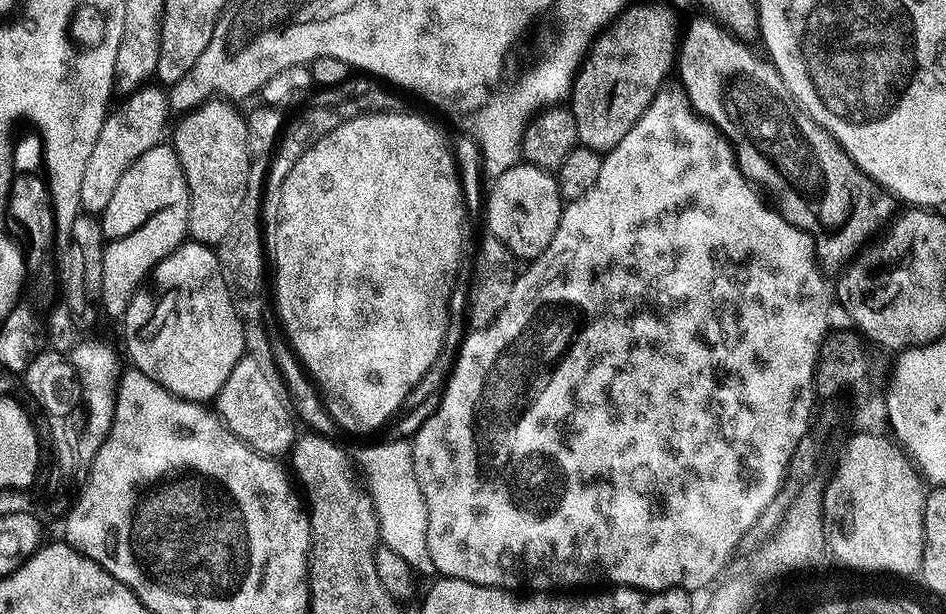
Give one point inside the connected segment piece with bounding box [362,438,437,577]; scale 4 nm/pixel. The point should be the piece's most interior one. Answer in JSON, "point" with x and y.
{"point":[393,486]}

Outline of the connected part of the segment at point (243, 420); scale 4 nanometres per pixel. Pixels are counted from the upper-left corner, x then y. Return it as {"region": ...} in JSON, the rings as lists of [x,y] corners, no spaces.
{"region":[[[244,355],[238,366],[230,370],[230,378],[226,378],[222,390],[217,394],[214,408],[225,426],[242,443],[250,445],[255,452],[260,452],[263,456],[280,458],[280,455],[283,452],[285,455],[294,443],[294,431],[292,432],[294,416],[281,389],[279,387],[276,389],[272,385],[268,375],[270,375],[269,369],[262,367],[258,363],[258,358]]]}

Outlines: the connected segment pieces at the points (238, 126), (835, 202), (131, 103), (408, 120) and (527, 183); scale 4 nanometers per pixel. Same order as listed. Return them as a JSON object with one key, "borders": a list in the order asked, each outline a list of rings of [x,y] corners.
{"borders":[[[[213,98],[183,113],[170,132],[188,187],[188,236],[198,244],[215,246],[226,238],[230,221],[246,195],[247,175],[254,160],[247,148],[247,122],[236,108],[235,103]]],[[[711,18],[703,19],[704,20],[690,21],[688,29],[686,29],[685,32],[683,29],[682,35],[678,40],[678,72],[680,68],[681,84],[679,84],[679,87],[682,89],[692,112],[711,124],[717,133],[727,141],[732,149],[736,165],[740,168],[740,173],[744,175],[749,184],[755,186],[757,189],[763,190],[766,196],[766,191],[768,191],[769,197],[767,196],[767,199],[771,201],[776,211],[780,213],[781,218],[811,236],[812,243],[816,245],[816,259],[825,269],[836,267],[836,269],[839,269],[841,266],[847,265],[848,261],[857,255],[858,249],[861,246],[867,245],[869,241],[893,219],[893,199],[888,196],[882,188],[873,184],[872,181],[857,168],[852,159],[842,151],[838,141],[834,139],[826,129],[819,128],[813,120],[808,119],[807,116],[798,111],[797,105],[789,99],[788,87],[782,82],[782,78],[778,74],[778,70],[772,65],[771,60],[765,58],[759,51],[756,53],[755,50],[752,49],[752,46],[749,46],[745,41],[741,40],[739,36],[732,35],[728,29],[717,24],[715,20]]],[[[141,86],[123,97],[120,105],[109,111],[104,120],[102,130],[98,130],[98,142],[94,142],[94,150],[86,162],[86,170],[82,170],[82,198],[80,207],[88,214],[102,214],[106,206],[110,206],[110,198],[122,179],[122,174],[142,158],[148,150],[165,139],[169,127],[168,94],[163,87]]],[[[406,112],[361,114],[342,122],[342,126],[338,126],[338,130],[330,130],[326,138],[318,138],[318,142],[314,142],[314,146],[310,146],[298,162],[294,162],[294,170],[290,170],[290,174],[286,174],[286,182],[282,182],[278,205],[280,217],[276,220],[276,308],[280,311],[279,323],[286,333],[286,340],[288,336],[287,343],[292,351],[318,385],[333,420],[348,432],[372,432],[388,419],[391,421],[405,407],[404,399],[415,390],[416,383],[435,366],[448,336],[448,303],[456,288],[460,255],[464,252],[466,205],[453,149],[430,121],[420,116],[407,116]]],[[[517,162],[513,168],[506,170],[506,174],[495,177],[491,184],[492,189],[489,187],[486,192],[487,231],[521,261],[535,260],[546,250],[546,246],[550,246],[550,238],[554,238],[554,230],[558,230],[562,201],[555,175],[533,164]]]]}

